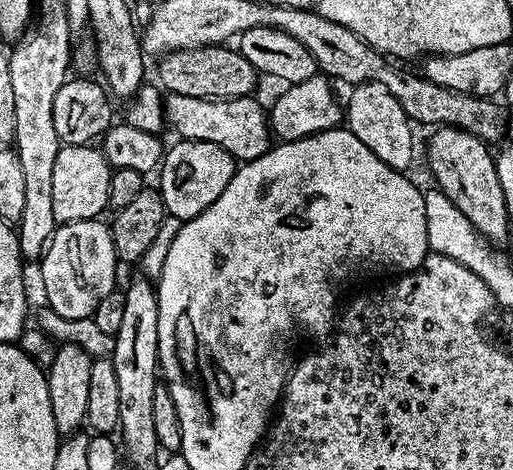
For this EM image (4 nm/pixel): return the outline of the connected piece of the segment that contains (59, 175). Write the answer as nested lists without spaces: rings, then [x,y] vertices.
[[[67,144],[59,147],[56,154],[56,166],[52,173],[52,211],[56,213],[56,221],[58,224],[71,224],[72,222],[80,222],[81,220],[97,220],[103,214],[102,211],[107,211],[110,199],[108,198],[108,186],[110,185],[110,173],[112,169],[110,163],[106,161],[106,155],[103,154],[101,147],[91,146],[90,144]]]

